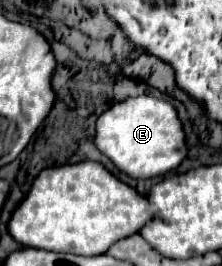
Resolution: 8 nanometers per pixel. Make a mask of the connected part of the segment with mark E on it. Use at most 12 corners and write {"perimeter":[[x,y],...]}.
{"perimeter":[[127,98],[97,120],[95,144],[133,178],[189,152],[175,106]]}

